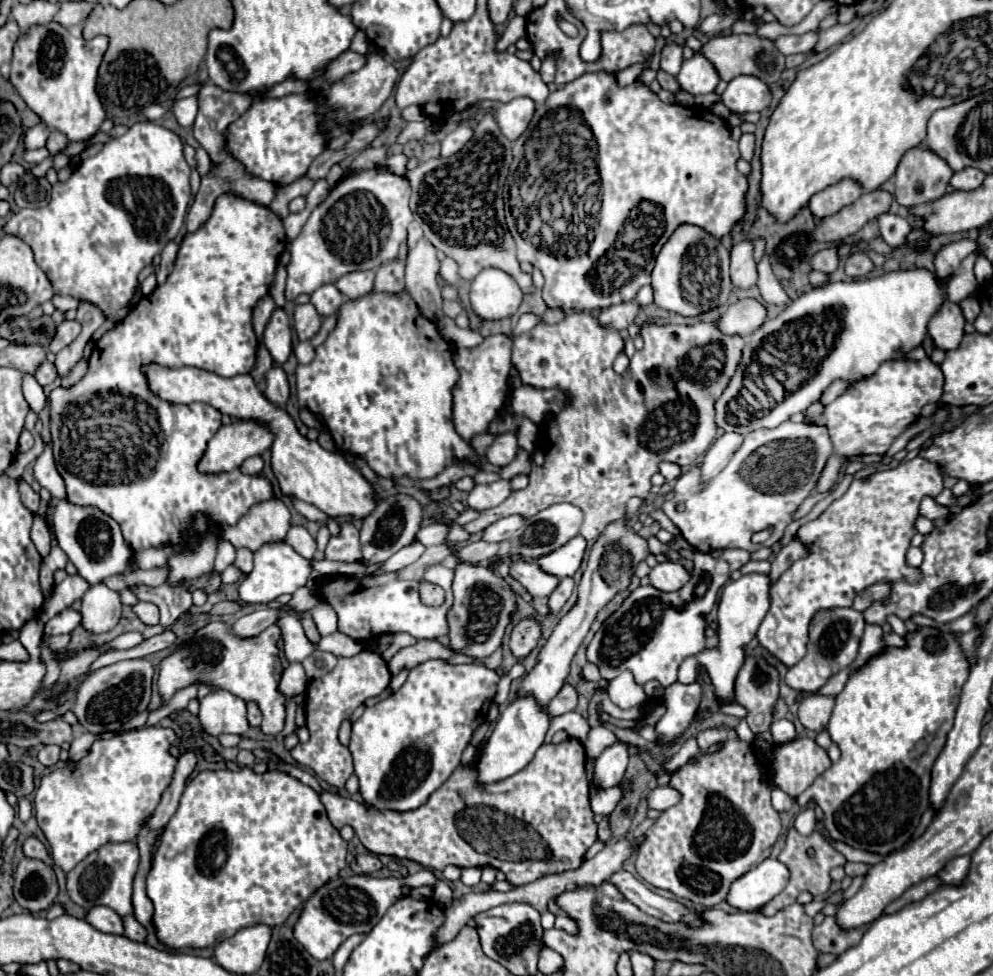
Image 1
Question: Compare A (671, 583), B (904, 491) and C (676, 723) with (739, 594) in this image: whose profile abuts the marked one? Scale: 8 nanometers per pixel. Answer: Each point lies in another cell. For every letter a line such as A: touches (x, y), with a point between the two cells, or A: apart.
A: apart
B: touches (767, 612)
C: touches (687, 683)

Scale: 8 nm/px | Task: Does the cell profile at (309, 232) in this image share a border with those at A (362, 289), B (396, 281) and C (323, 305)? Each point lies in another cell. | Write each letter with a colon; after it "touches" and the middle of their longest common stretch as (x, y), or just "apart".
A: touches (353, 272)
B: touches (392, 260)
C: touches (320, 286)

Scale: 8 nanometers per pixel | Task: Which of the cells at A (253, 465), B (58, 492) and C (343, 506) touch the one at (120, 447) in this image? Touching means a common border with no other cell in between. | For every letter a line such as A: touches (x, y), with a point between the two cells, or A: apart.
A: touches (248, 473)
B: touches (58, 470)
C: touches (180, 367)

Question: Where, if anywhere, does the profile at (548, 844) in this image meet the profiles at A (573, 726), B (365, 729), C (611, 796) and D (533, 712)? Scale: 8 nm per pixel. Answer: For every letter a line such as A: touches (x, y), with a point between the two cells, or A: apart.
A: touches (576, 739)
B: touches (415, 808)
C: touches (591, 808)
D: touches (509, 776)

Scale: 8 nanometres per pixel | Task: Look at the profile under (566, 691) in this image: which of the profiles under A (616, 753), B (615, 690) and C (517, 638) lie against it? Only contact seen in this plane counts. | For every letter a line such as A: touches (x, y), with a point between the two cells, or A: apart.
A: apart
B: apart
C: apart

